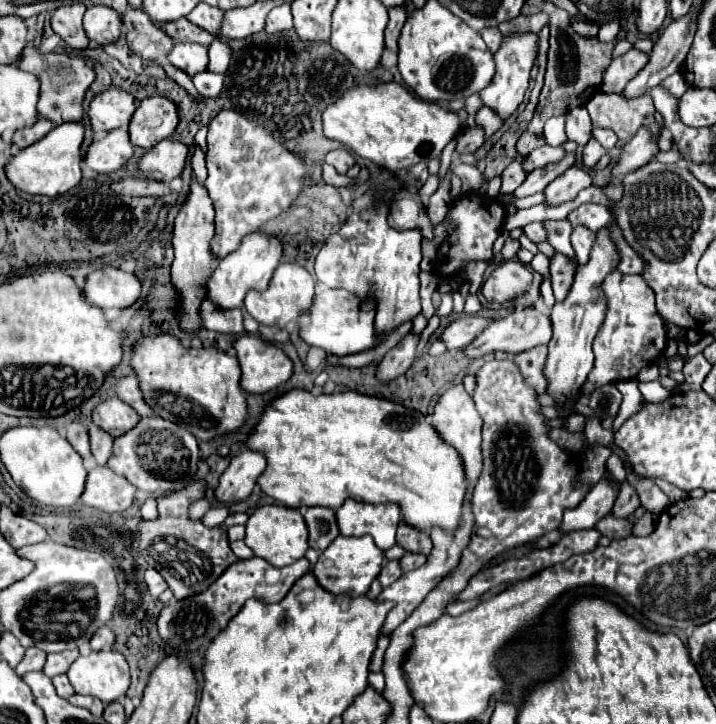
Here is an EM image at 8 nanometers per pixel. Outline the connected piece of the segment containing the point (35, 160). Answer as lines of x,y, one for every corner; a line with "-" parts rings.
65,122
53,128
39,142
23,148
11,162
5,164
7,180
21,192
27,194
45,194
57,196
65,194
81,182
81,142
83,142
83,126
79,122

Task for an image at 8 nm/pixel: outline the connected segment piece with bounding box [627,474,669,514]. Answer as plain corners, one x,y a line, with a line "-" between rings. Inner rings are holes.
627,474
627,482
635,486
639,498
641,498
641,504
643,504
649,512
659,514
661,510
665,510
665,506
669,506
669,498
667,498
657,486
653,486
653,482
649,482
647,478
637,480
633,474

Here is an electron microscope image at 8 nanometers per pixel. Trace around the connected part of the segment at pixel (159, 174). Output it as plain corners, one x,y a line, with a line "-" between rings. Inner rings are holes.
163,140
157,146
153,146
149,152
145,152
145,156
139,160
137,166
145,176
169,182
183,172
187,154
189,150
185,144

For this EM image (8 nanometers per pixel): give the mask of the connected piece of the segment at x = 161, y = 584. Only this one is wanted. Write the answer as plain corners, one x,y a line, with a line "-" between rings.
149,568
149,570
145,572
145,582
147,582
147,586
149,586
151,596
155,596
155,598
157,598
161,592
167,590
167,584
165,584
163,576
161,576
155,568

